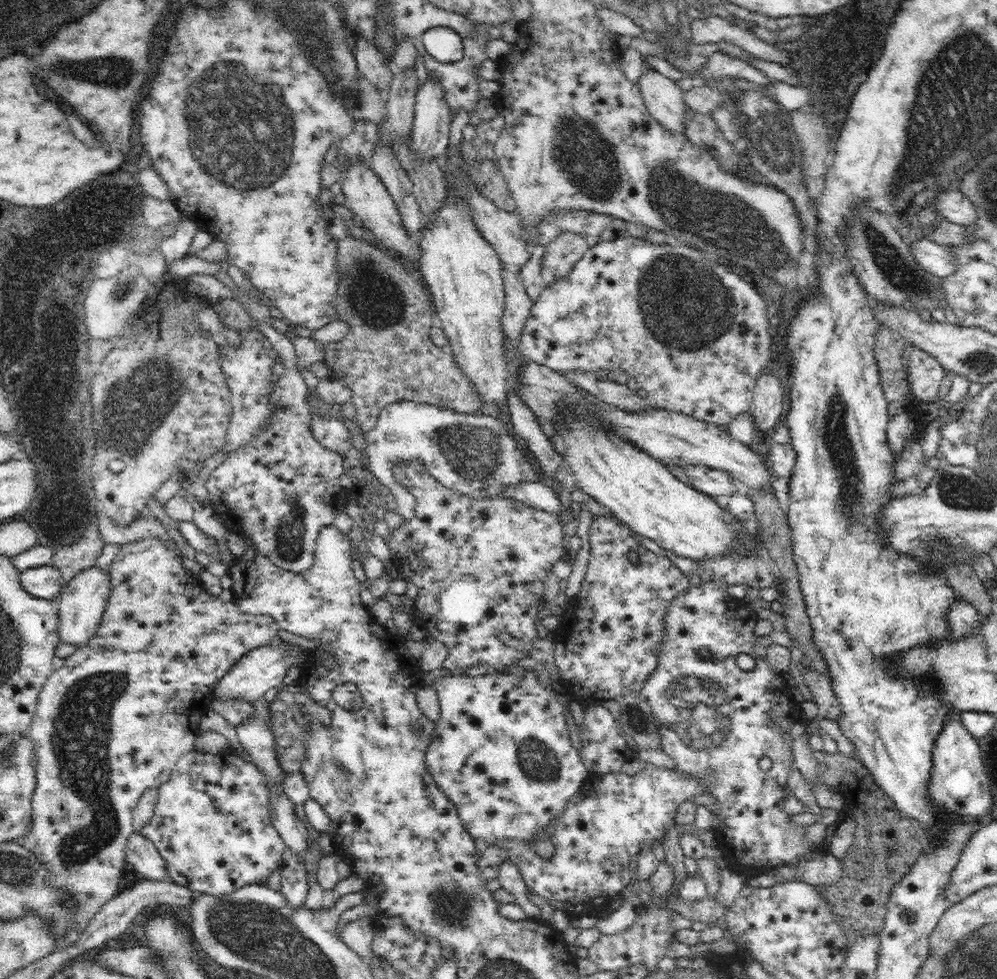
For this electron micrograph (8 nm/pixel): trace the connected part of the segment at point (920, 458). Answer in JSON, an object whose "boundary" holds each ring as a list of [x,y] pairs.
{"boundary":[[[912,440],[904,446],[902,454],[897,458],[896,476],[898,480],[914,479],[921,487],[927,487],[934,478],[935,471],[925,463],[922,445]]]}

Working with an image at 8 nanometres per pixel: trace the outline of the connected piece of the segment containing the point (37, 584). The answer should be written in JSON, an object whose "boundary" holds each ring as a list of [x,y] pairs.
{"boundary":[[[52,565],[27,568],[20,571],[18,581],[24,591],[36,598],[52,598],[54,592],[58,592],[60,573]]]}

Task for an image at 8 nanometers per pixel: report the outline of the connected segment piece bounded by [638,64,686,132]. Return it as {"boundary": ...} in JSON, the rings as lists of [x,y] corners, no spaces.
{"boundary":[[[646,64],[638,83],[642,98],[653,117],[667,124],[674,132],[685,132],[682,125],[682,114],[686,109],[683,91],[675,81]]]}

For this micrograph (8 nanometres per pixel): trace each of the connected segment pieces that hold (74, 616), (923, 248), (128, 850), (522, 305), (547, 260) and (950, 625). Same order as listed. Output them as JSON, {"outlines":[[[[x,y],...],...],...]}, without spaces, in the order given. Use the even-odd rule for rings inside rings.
{"outlines":[[[[89,568],[87,571],[76,575],[71,583],[61,592],[58,603],[55,606],[57,611],[56,632],[58,642],[76,646],[81,649],[96,634],[100,622],[102,622],[106,602],[110,596],[110,585],[106,570]]],[[[916,240],[909,245],[914,261],[936,277],[945,278],[955,270],[954,259],[944,247],[937,246],[930,240]]],[[[134,830],[124,846],[125,860],[133,865],[138,873],[142,874],[143,879],[159,881],[166,874],[164,859],[159,850],[145,834]]],[[[503,265],[501,278],[503,279],[505,291],[505,305],[501,318],[501,327],[506,334],[505,338],[510,338],[517,343],[518,338],[520,338],[522,324],[528,318],[533,302],[526,292],[520,271],[512,270],[510,267]]],[[[564,232],[544,248],[540,262],[540,276],[544,284],[550,285],[559,277],[566,277],[572,266],[589,250],[586,240],[576,232]]],[[[959,596],[954,598],[946,610],[946,628],[950,632],[950,636],[964,636],[969,634],[970,630],[981,620],[980,610],[977,605],[972,605],[970,600]]]]}

